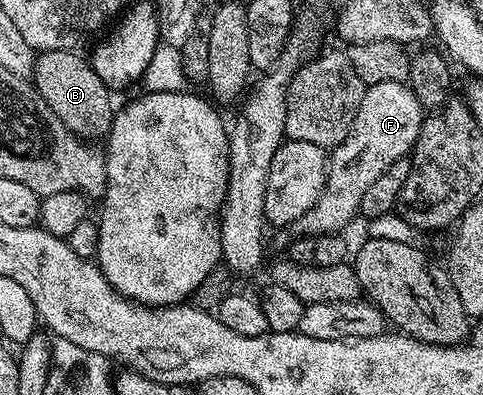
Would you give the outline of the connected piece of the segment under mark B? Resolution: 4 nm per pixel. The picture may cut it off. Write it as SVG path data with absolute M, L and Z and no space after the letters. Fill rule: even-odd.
M74 50L69 51L40 51L35 56L35 74L33 86L35 94L61 117L61 121L73 134L88 141L94 140L94 135L106 136L111 129L113 106L111 107L112 92L103 86L95 76L90 62L83 59Z

